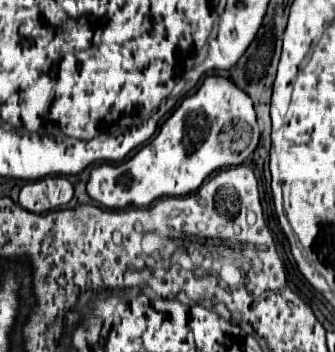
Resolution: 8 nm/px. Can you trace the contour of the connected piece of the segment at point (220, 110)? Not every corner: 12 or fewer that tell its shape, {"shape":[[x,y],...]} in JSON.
{"shape":[[207,77],[87,193],[109,209],[185,197],[247,163],[261,129],[249,95]]}

